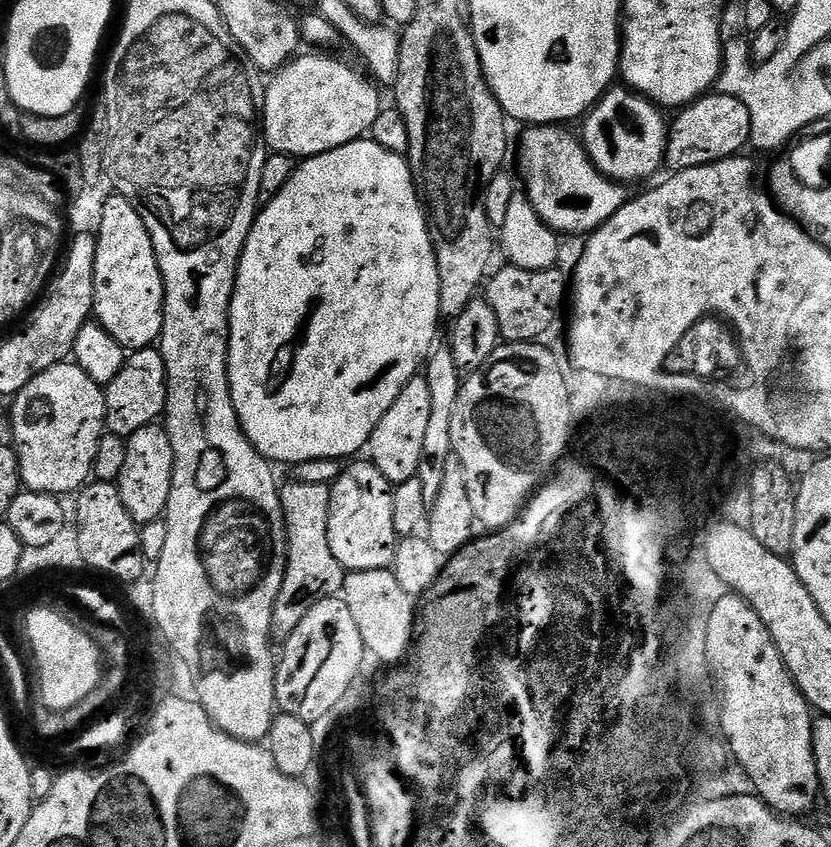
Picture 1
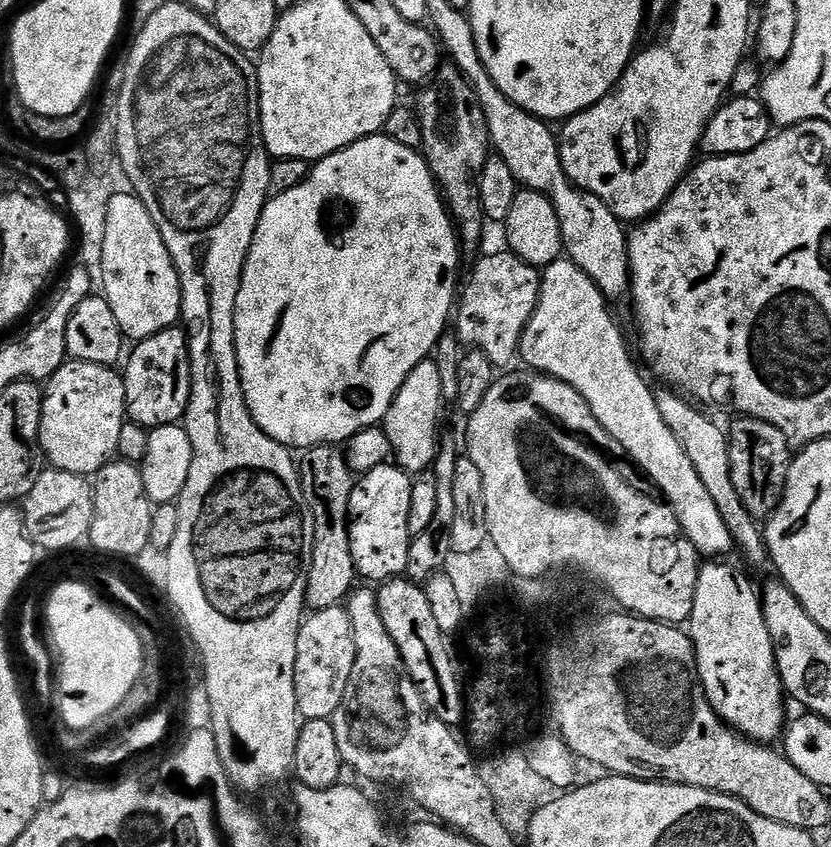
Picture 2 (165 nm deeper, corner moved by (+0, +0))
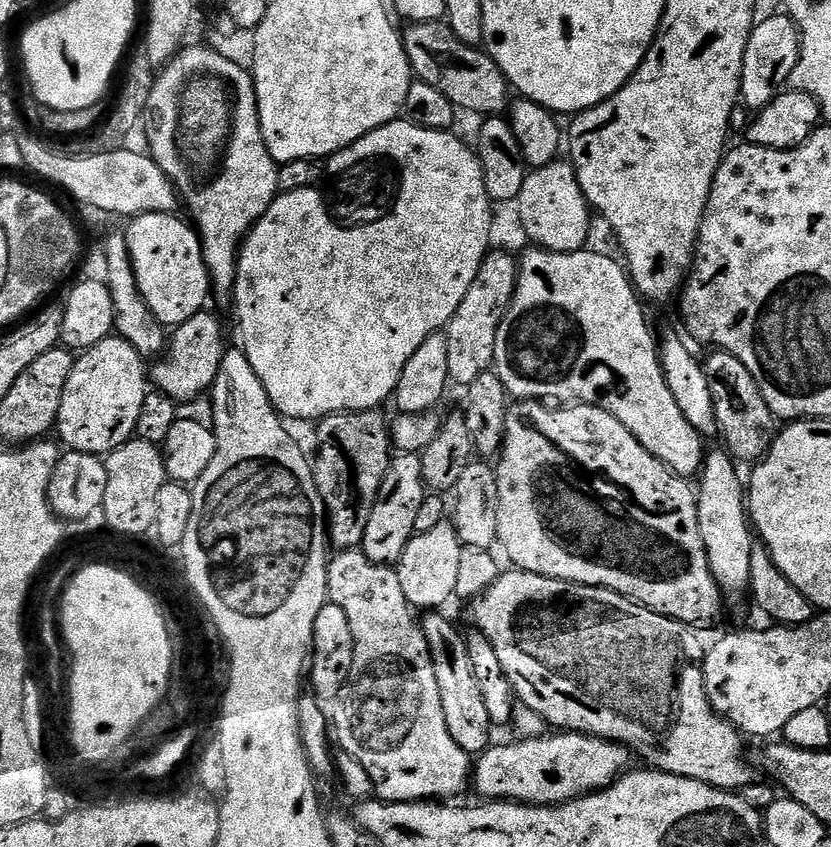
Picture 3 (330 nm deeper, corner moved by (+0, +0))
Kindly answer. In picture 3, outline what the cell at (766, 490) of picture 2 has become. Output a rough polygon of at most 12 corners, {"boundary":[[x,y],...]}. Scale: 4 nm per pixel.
{"boundary":[[734,354],[702,363],[718,434],[748,466],[778,431],[754,374]]}

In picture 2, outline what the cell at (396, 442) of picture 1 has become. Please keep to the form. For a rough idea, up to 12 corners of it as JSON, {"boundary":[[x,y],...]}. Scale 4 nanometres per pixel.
{"boundary":[[432,358],[418,362],[382,427],[391,459],[427,472],[446,407]]}

